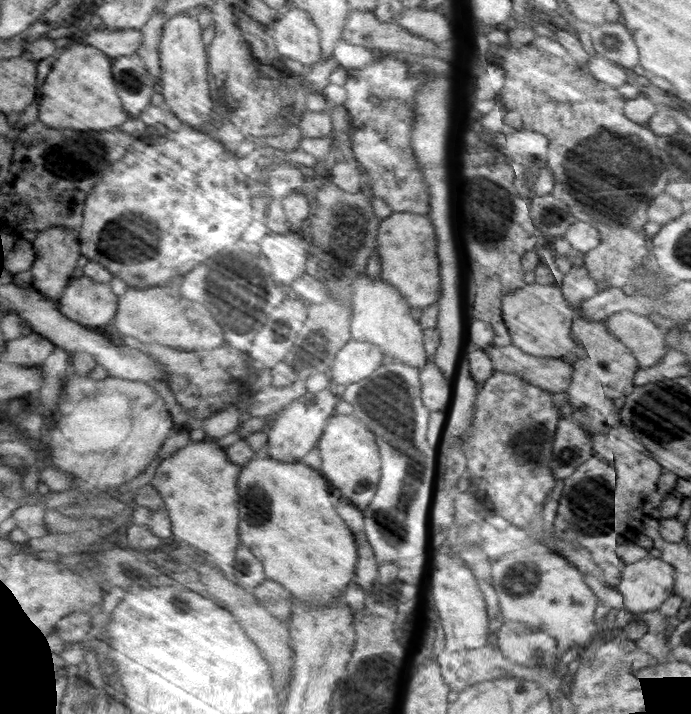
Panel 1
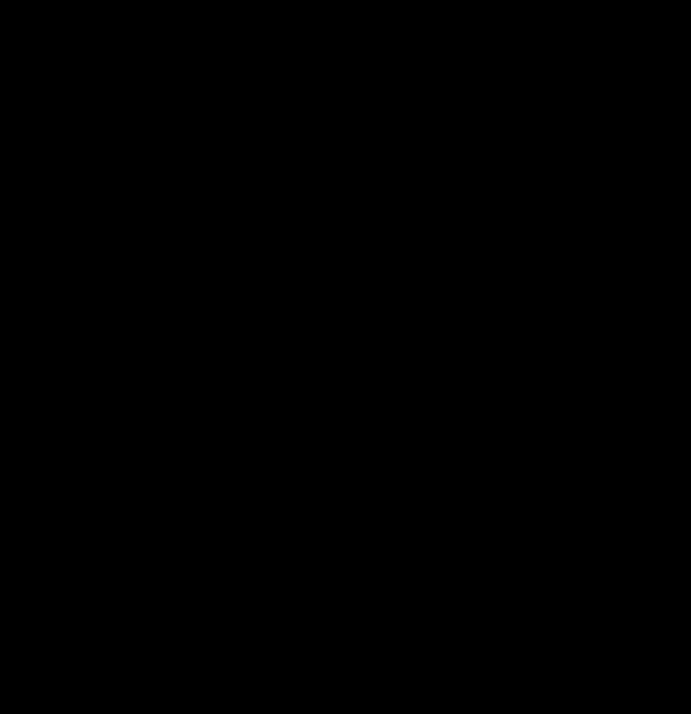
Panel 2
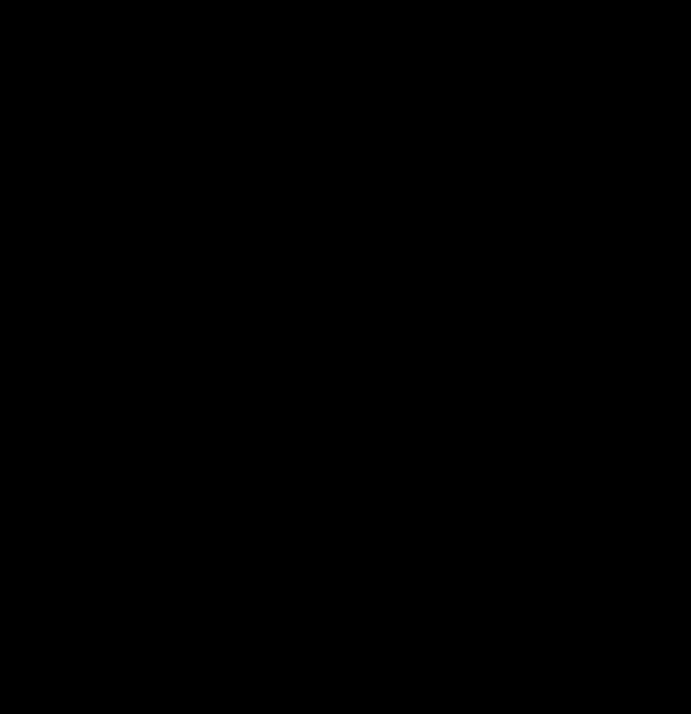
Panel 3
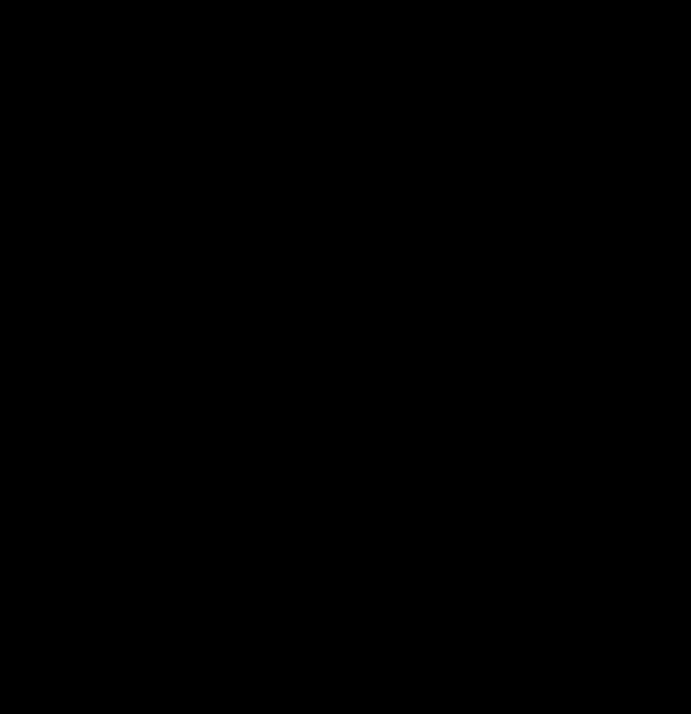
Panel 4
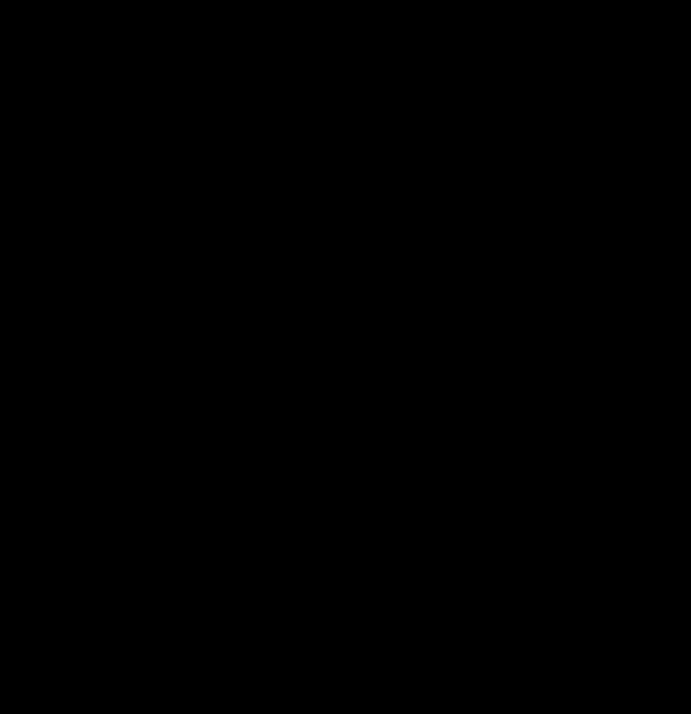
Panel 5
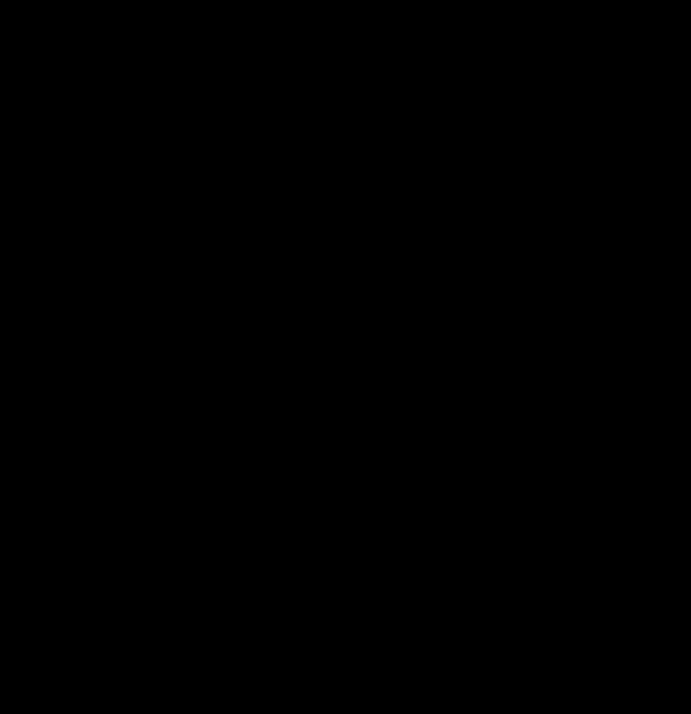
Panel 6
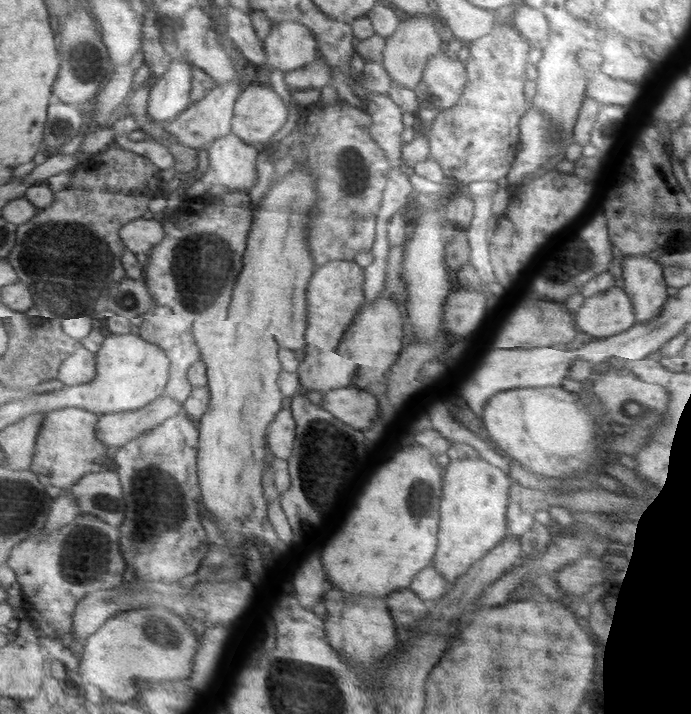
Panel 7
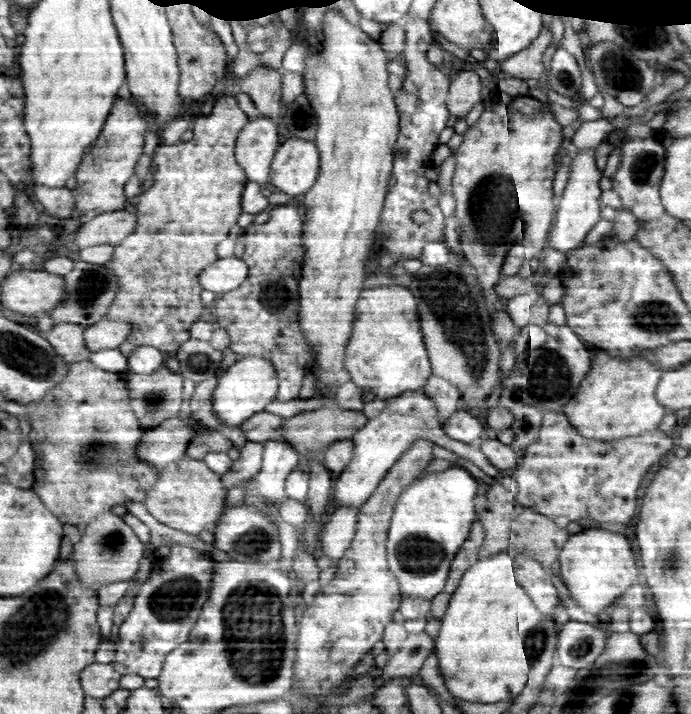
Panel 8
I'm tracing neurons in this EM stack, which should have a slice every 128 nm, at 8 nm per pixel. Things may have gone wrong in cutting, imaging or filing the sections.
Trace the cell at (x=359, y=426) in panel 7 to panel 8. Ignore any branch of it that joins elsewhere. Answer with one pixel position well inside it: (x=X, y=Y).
(x=461, y=426)

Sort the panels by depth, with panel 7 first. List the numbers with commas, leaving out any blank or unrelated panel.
7, 1, 8

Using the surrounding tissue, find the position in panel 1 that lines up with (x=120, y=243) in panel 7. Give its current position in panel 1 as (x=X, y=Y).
(x=556, y=155)

